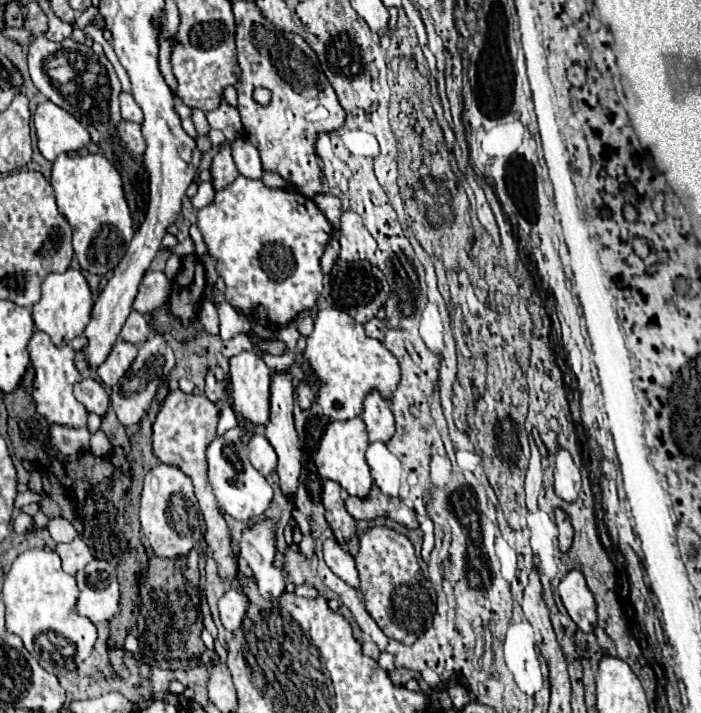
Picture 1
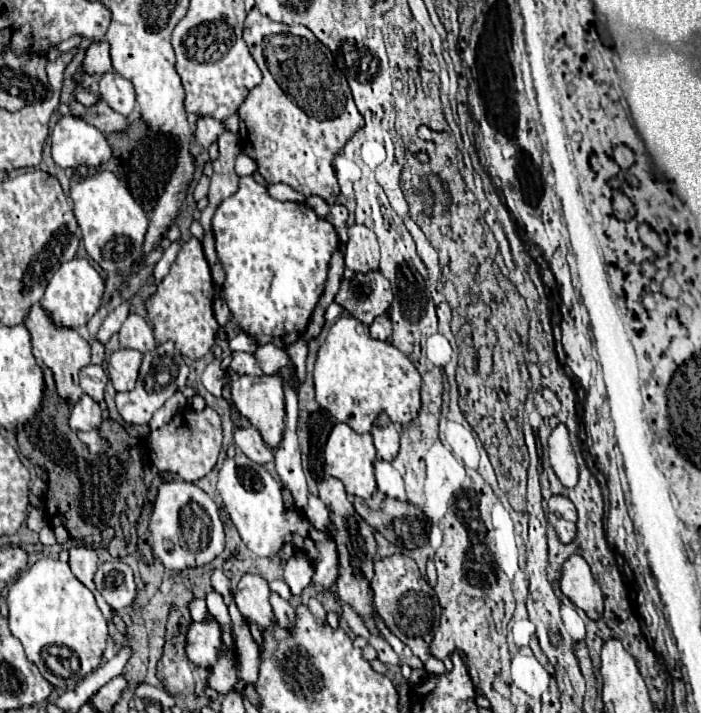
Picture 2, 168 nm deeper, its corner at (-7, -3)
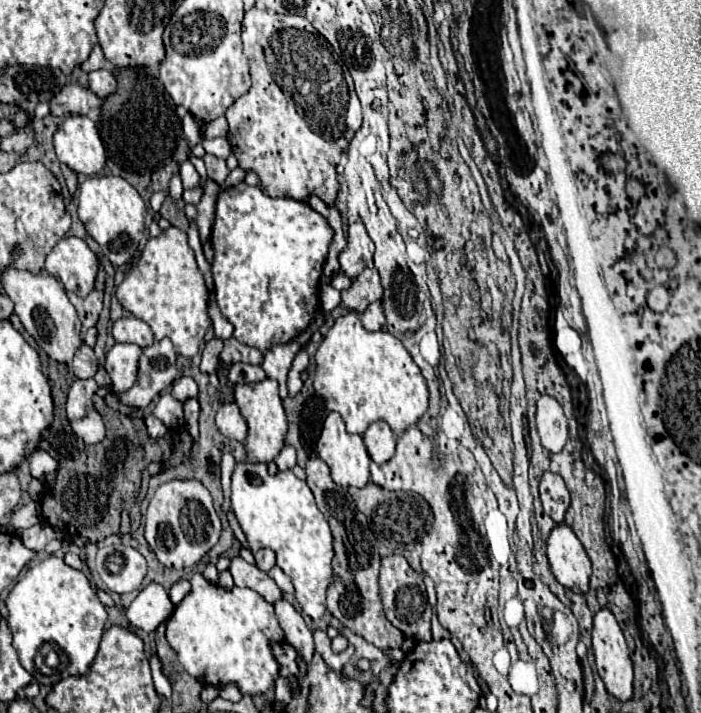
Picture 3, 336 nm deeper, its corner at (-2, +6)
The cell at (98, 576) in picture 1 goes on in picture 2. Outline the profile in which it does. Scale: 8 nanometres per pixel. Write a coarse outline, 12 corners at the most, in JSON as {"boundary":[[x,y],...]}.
{"boundary":[[121,560],[103,562],[95,586],[115,610],[131,606],[135,572]]}

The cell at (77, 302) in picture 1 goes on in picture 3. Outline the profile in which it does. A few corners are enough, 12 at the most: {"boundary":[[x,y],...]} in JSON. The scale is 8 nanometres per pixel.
{"boundary":[[62,239],[44,273],[84,299],[98,259],[84,239]]}

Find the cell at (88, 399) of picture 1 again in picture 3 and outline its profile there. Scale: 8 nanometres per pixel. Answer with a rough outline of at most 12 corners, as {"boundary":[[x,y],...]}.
{"boundary":[[82,345],[72,361],[78,379],[90,379],[98,371],[92,347]]}

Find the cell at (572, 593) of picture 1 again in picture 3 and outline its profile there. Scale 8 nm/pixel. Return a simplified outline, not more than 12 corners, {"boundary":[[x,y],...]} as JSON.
{"boundary":[[568,525],[548,537],[556,581],[574,593],[590,587],[590,559]]}

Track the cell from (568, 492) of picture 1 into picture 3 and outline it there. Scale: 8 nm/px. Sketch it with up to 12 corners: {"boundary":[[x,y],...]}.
{"boundary":[[540,397],[536,425],[542,447],[560,453],[568,423],[556,399]]}

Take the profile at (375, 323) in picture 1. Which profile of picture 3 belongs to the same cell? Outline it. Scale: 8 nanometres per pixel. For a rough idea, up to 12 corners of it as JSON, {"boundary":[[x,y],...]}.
{"boundary":[[370,303],[362,313],[362,325],[368,331],[384,327],[382,303]]}

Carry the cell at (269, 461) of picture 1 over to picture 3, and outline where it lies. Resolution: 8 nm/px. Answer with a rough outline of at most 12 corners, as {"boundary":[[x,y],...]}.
{"boundary":[[236,403],[218,409],[220,433],[246,443],[248,425]]}

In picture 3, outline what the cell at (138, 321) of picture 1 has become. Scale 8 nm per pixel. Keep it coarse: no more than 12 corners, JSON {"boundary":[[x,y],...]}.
{"boundary":[[138,317],[114,321],[112,335],[120,343],[148,347],[152,329]]}

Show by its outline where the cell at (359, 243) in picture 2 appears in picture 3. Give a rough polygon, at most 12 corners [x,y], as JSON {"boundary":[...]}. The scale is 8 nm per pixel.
{"boundary":[[360,221],[348,227],[338,255],[350,279],[370,267],[374,243]]}

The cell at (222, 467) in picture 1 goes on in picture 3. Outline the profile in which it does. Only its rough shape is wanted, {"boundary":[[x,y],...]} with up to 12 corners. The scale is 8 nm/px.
{"boundary":[[242,461],[230,507],[322,617],[332,533],[292,471]]}

